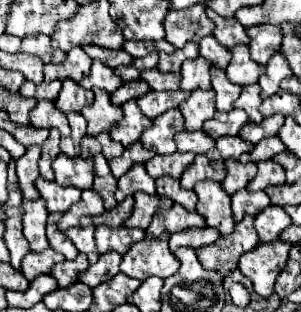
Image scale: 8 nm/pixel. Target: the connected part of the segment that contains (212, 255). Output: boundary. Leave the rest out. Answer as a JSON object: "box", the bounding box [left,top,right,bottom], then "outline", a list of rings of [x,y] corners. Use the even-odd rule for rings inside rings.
{"box":[196,215,260,277],"outline":[[[244,215],[244,219],[236,223],[230,235],[224,235],[216,243],[202,247],[200,251],[196,251],[196,255],[206,271],[216,271],[218,275],[228,277],[232,271],[238,269],[240,255],[252,251],[258,243],[260,239],[254,229],[254,217]]]}

